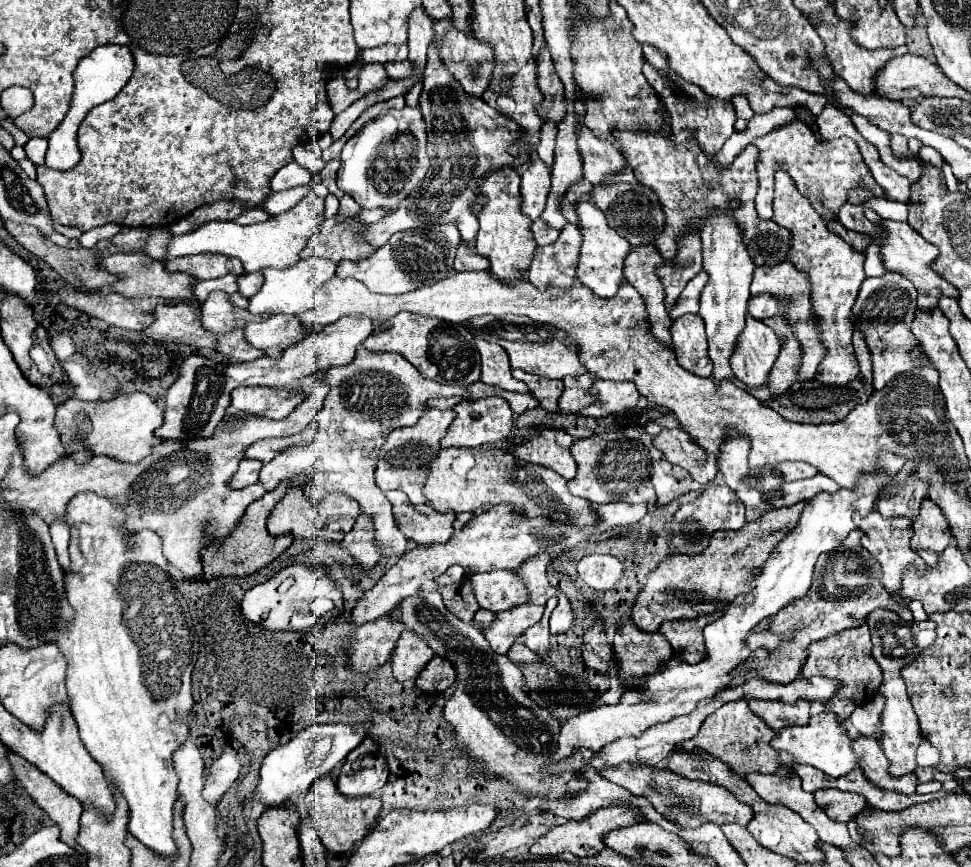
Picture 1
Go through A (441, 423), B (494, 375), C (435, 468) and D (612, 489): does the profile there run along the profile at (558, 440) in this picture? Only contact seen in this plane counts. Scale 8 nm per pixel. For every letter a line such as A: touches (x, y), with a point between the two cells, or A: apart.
A: apart
B: apart
C: touches (534, 462)
D: touches (573, 460)

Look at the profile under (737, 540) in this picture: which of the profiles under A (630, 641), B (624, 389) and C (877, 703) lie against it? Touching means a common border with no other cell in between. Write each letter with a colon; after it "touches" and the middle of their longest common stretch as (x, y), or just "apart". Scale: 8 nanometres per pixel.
A: touches (640, 628)
B: apart
C: apart

